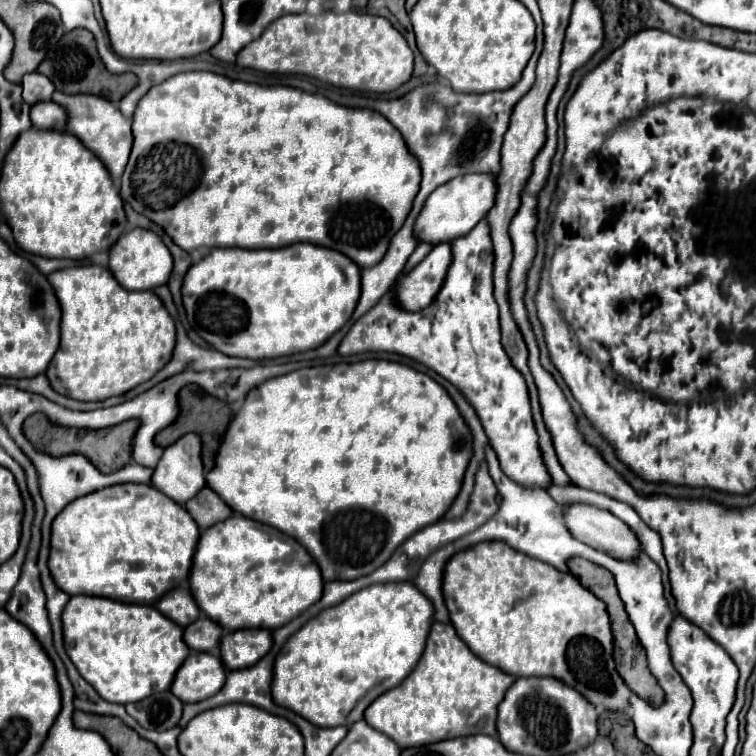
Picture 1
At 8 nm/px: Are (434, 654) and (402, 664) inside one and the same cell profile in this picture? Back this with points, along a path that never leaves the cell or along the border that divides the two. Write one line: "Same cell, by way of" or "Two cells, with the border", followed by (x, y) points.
Two cells, with the border (368, 707), (378, 696), (381, 696), (389, 689), (399, 686), (414, 671), (421, 655), (424, 653), (425, 639), (428, 639), (429, 629), (435, 621)

